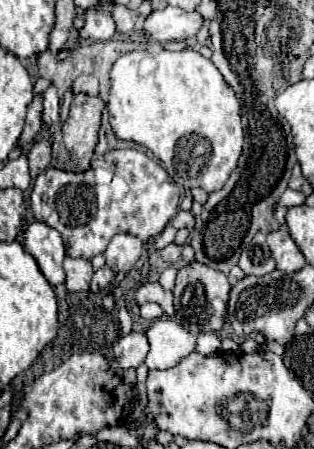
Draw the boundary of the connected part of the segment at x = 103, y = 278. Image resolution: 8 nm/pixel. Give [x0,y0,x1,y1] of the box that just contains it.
[90,266,114,292]

